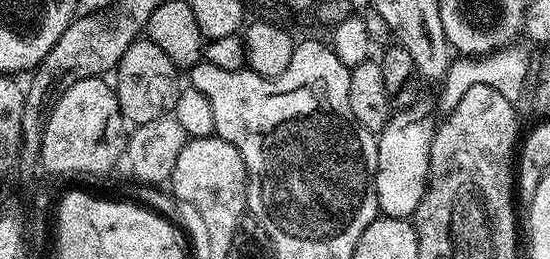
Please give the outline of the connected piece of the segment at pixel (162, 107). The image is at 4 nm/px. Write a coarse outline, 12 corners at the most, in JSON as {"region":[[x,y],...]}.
{"region":[[150,38],[113,71],[124,119],[144,126],[174,111],[173,60]]}

